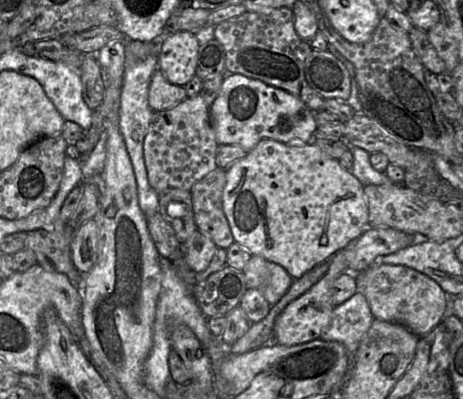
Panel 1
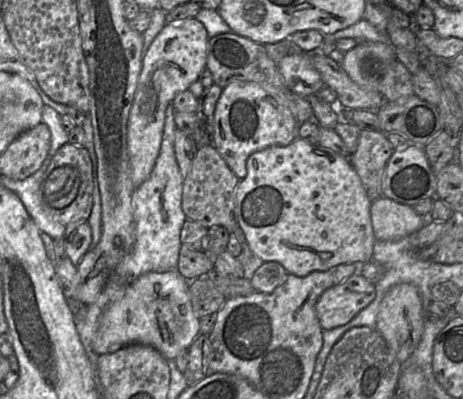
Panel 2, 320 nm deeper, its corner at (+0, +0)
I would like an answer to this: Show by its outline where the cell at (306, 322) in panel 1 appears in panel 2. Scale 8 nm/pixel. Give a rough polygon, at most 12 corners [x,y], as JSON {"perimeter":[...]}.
{"perimeter":[[359,271],[327,289],[315,311],[323,330],[350,322],[375,298]]}

